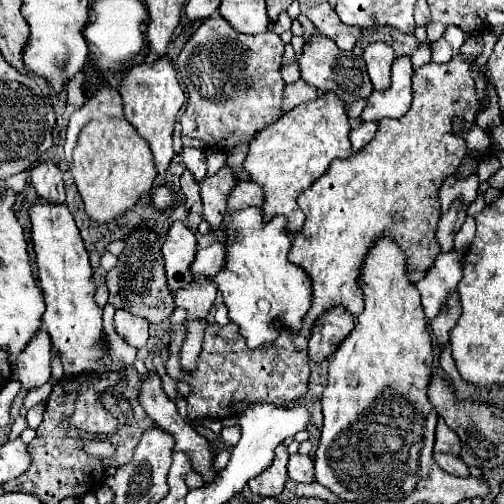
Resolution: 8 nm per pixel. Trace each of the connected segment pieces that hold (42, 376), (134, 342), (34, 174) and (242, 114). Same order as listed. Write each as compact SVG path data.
M40 329L18 357L18 381L24 391L42 387L50 381L50 361L50 335L44 329Z
M116 309L114 329L128 345L132 345L136 349L144 347L148 341L148 321L142 317L136 317L124 309Z
M40 163L38 167L32 167L30 171L32 185L36 193L48 201L48 203L64 203L64 183L62 183L62 171L54 167L54 163Z
M218 15L206 19L176 59L188 91L188 105L180 117L182 133L228 153L240 141L250 141L258 129L274 123L282 115L282 55L284 43L272 31L240 35Z

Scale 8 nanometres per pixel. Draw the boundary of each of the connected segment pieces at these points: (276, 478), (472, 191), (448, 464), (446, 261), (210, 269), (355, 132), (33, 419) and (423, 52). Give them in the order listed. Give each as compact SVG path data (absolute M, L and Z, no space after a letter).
M280 443L274 451L274 461L268 469L262 471L262 475L256 475L256 479L248 481L248 487L262 495L262 497L276 497L284 491L286 481L286 465L288 465L288 449L284 443Z
M456 175L448 177L444 181L444 185L440 187L438 197L440 197L444 213L450 209L450 205L456 199L460 199L464 203L472 203L478 197L478 175L470 175L468 179L458 179Z
M434 453L434 461L444 469L448 471L450 475L456 475L456 477L468 477L468 467L466 463L456 457L456 455L448 455L448 453Z
M458 251L440 253L434 265L428 269L426 277L416 283L422 295L422 307L426 319L434 319L440 313L440 307L444 305L448 293L457 289L462 279L462 270L462 253Z
M214 243L206 249L198 249L198 255L192 263L194 275L216 275L224 269L224 243Z
M358 123L358 125L352 127L352 131L350 131L350 143L352 143L354 153L356 153L358 149L366 147L366 145L374 139L376 129L378 129L376 123Z
M38 403L38 405L30 407L30 409L28 409L28 413L26 413L28 425L30 425L32 429L36 429L36 427L42 423L42 415L44 415L44 403Z
M428 41L420 43L420 47L412 53L412 65L414 65L414 69L418 69L418 67L422 67L422 65L430 63L430 57L432 57L430 43L428 43Z

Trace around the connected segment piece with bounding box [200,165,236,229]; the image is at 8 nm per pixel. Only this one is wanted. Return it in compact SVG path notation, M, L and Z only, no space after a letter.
M222 167L216 175L206 177L200 185L202 203L204 203L204 217L212 225L212 229L218 229L226 215L226 199L230 191L236 185L236 177L230 167Z

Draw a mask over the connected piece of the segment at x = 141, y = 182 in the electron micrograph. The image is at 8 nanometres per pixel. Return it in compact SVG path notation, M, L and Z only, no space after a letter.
M102 87L88 103L84 103L80 109L76 109L68 121L68 131L66 131L66 143L64 143L64 153L66 161L70 167L70 173L76 181L76 187L84 199L86 213L90 219L96 223L110 223L116 217L124 215L136 201L140 199L142 193L148 193L152 189L152 181L158 175L152 151L148 143L136 133L136 129L124 119L124 105L118 89L114 87Z

